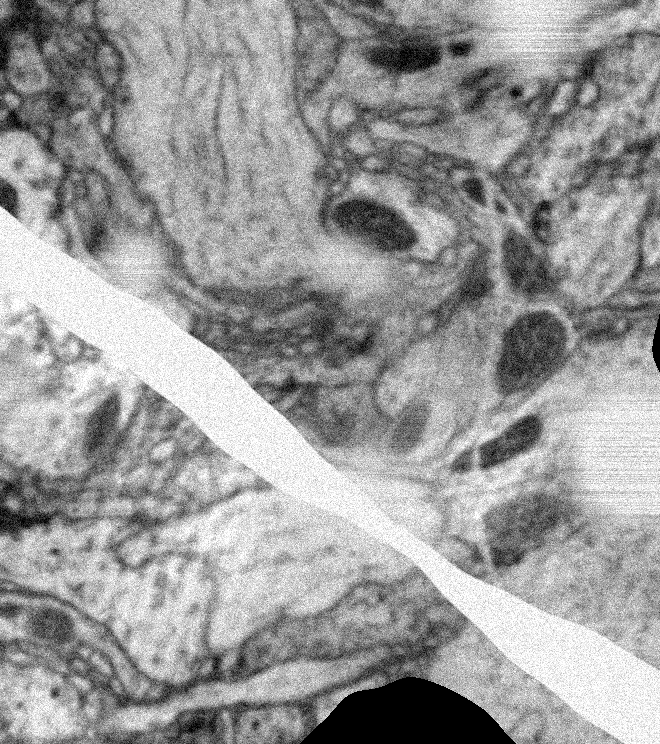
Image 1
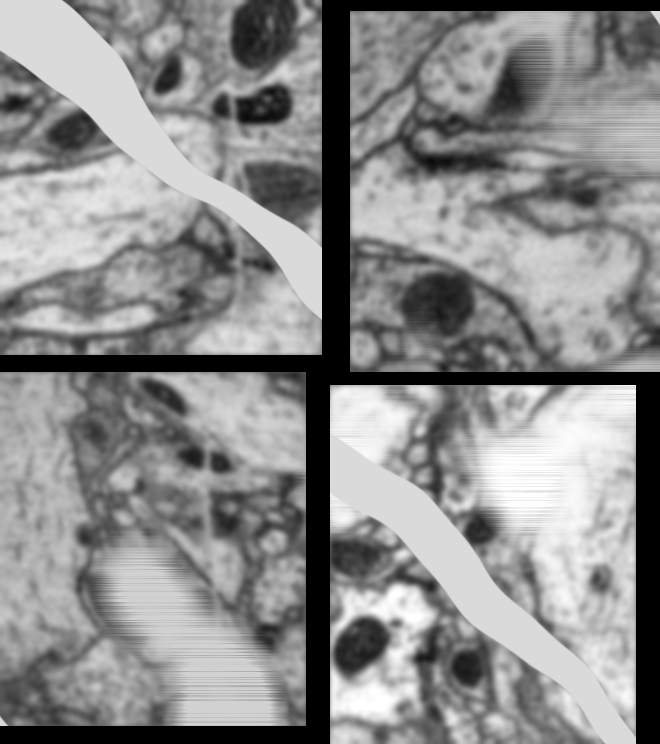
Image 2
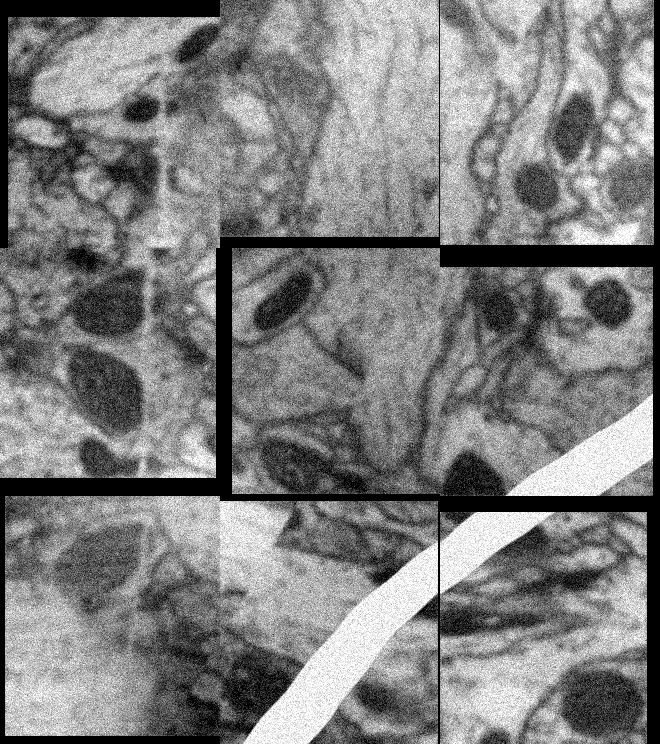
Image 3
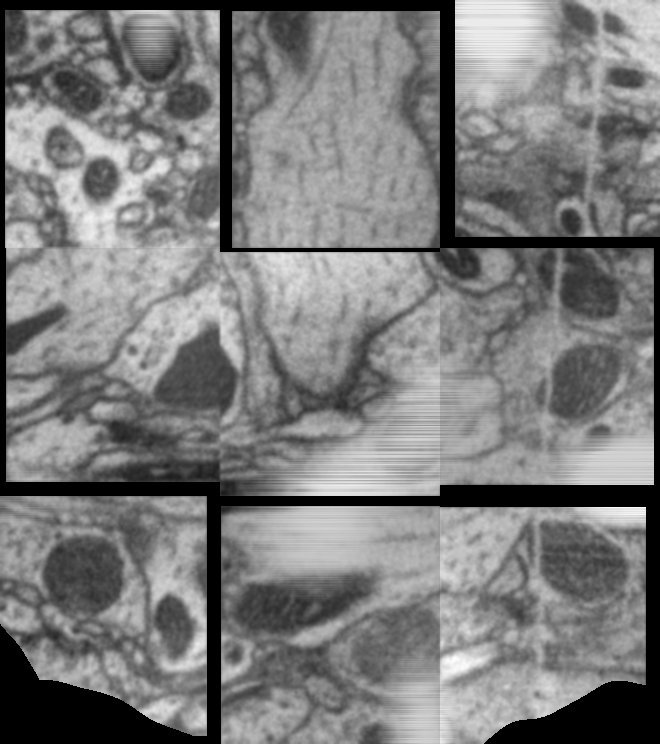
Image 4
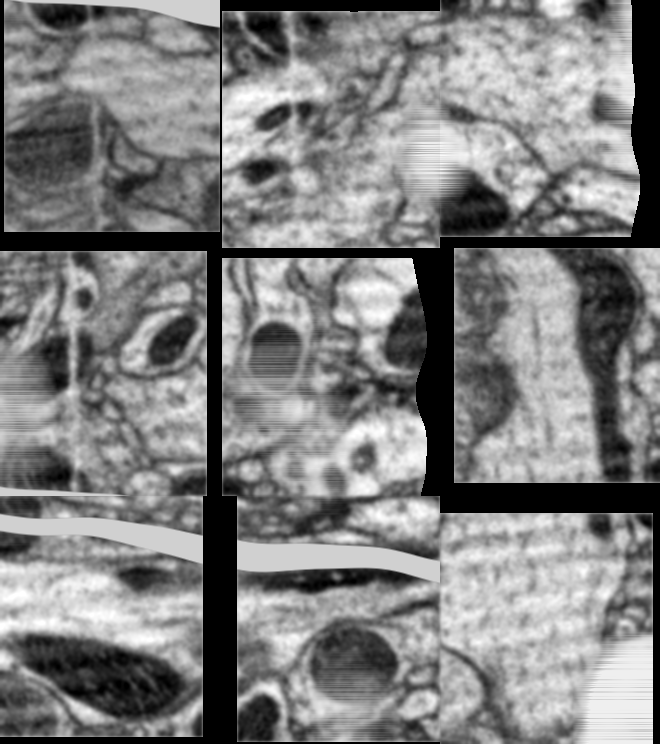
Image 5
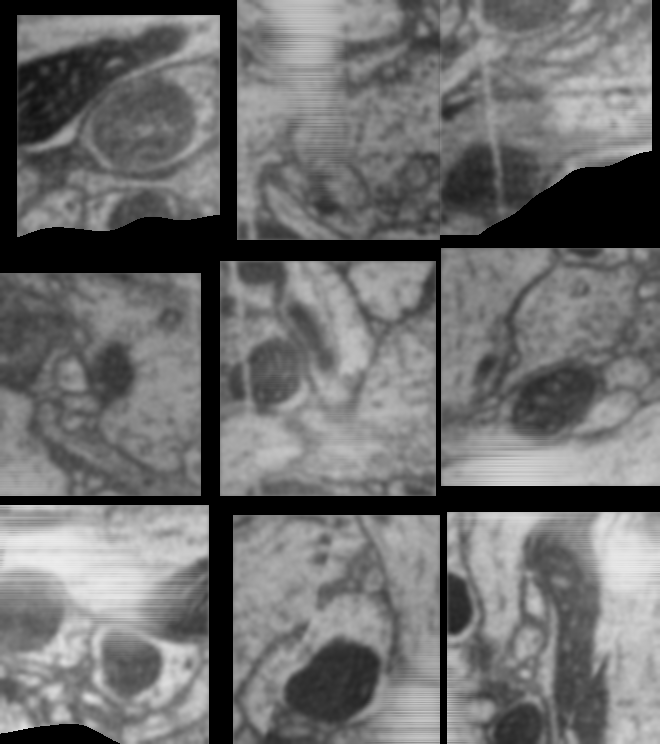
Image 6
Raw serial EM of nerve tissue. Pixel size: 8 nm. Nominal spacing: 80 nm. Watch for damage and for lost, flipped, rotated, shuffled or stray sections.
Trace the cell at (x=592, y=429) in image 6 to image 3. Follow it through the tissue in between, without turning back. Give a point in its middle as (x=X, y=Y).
(x=201, y=447)

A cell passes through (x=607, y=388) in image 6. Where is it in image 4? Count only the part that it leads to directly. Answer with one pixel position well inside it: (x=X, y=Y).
(x=484, y=391)

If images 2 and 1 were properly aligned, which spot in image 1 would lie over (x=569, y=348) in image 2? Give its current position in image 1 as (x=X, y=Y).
(x=150, y=674)

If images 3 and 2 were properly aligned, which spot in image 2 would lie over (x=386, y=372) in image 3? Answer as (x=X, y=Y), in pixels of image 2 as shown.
(x=3, y=641)

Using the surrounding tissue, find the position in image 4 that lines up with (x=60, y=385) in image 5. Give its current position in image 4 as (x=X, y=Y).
(x=567, y=296)

